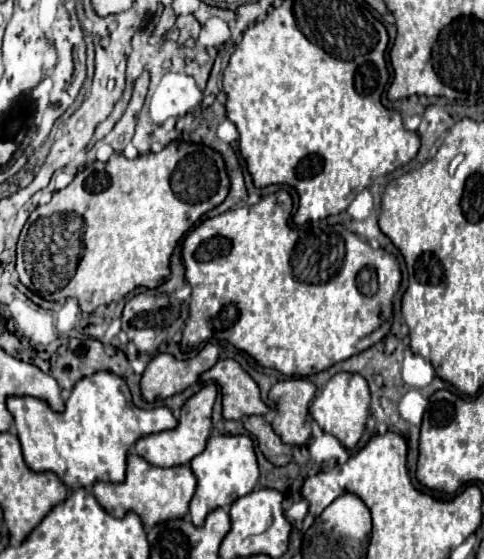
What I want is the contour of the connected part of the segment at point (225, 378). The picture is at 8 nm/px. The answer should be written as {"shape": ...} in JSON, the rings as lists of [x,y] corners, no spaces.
{"shape":[[[219,360],[201,376],[201,382],[215,382],[219,386],[222,414],[227,420],[241,420],[251,414],[267,416],[271,410],[261,400],[255,380],[235,360]]]}

